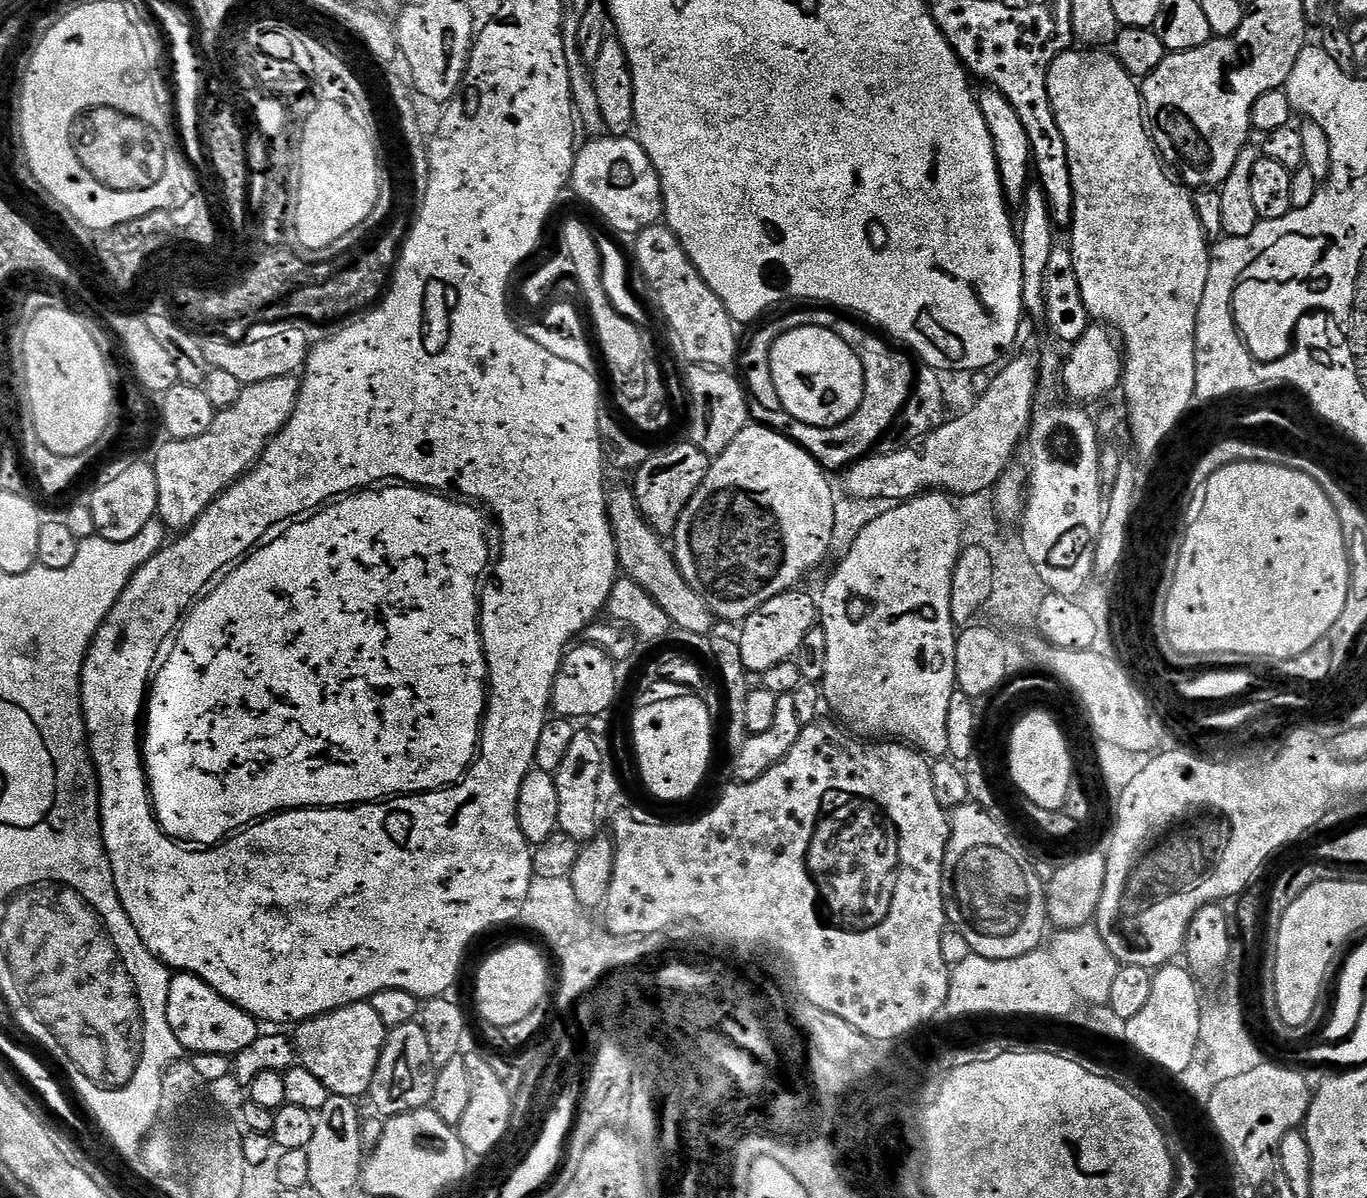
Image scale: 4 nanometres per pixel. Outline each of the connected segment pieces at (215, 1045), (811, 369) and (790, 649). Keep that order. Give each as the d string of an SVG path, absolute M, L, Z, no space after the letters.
M189 972L172 976L166 1018L170 1022L170 1030L174 1030L174 1038L178 1038L181 1049L188 1054L222 1054L234 1058L262 1034L256 1017L234 1002L222 998L218 990L202 982L202 978L191 976Z
M806 325L782 333L773 343L770 374L784 411L813 430L845 424L866 400L862 362L831 328Z
M800 591L783 592L770 598L770 602L762 602L762 606L758 606L758 610L754 610L754 614L747 616L739 625L740 653L749 674L768 672L787 660L789 663L795 657L798 646L802 646L806 634L810 634L810 630L817 627L817 601L810 593Z

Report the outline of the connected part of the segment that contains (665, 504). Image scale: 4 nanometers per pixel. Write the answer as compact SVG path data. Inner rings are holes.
M683 443L665 452L653 451L650 459L634 473L634 491L640 512L661 538L671 537L675 533L678 518L682 518L682 510L686 510L690 498L694 498L698 486L708 473L709 456L702 454L702 450L695 448L692 443Z

